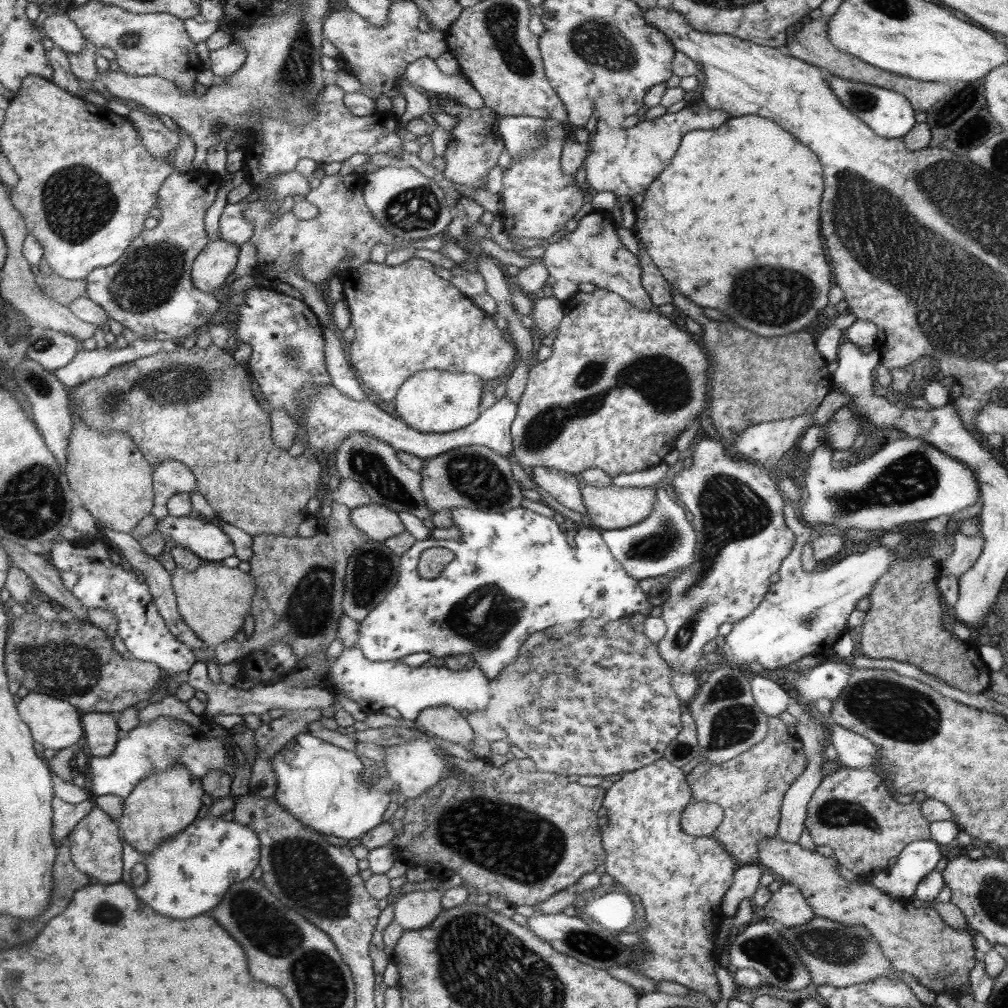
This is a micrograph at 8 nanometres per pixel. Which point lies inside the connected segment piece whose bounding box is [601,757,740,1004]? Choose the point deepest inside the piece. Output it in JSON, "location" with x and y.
{"location":[681,878]}

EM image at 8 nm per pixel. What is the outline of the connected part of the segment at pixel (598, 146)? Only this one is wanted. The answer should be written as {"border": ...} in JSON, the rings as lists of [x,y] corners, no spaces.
{"border":[[[695,98],[676,113],[665,113],[664,116],[658,116],[654,120],[644,118],[644,122],[638,122],[630,128],[611,128],[604,121],[597,120],[595,133],[588,143],[589,151],[584,162],[586,167],[585,187],[593,193],[597,191],[612,192],[618,198],[624,195],[632,197],[639,192],[644,192],[652,184],[652,181],[669,165],[684,134],[689,130],[716,129],[731,118],[731,114],[728,114],[728,112],[712,109],[708,107],[704,99]]]}

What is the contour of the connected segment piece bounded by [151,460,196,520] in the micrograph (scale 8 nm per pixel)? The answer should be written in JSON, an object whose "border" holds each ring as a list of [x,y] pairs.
{"border":[[[164,460],[153,468],[153,510],[152,515],[157,519],[166,517],[167,500],[179,492],[192,493],[196,491],[196,478],[176,460]]]}

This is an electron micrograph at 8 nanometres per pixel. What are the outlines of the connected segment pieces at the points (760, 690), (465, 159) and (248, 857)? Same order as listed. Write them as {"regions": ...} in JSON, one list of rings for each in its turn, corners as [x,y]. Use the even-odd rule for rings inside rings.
{"regions":[[[[753,674],[750,684],[756,704],[769,717],[779,717],[793,701],[789,693],[767,675]]],[[[452,99],[442,100],[439,105],[446,114],[455,116],[459,121],[451,131],[450,140],[444,152],[446,160],[445,169],[442,171],[444,178],[456,184],[486,188],[488,172],[492,167],[498,165],[498,158],[504,149],[504,141],[498,129],[500,115],[486,106],[480,110],[472,110]]],[[[208,814],[204,816],[204,818],[196,818],[189,826],[186,826],[185,830],[182,830],[179,834],[175,836],[168,837],[166,841],[162,841],[158,843],[158,847],[152,851],[152,853],[141,853],[140,851],[134,849],[132,845],[126,843],[124,838],[121,839],[122,848],[123,848],[123,876],[121,881],[126,886],[134,886],[132,888],[132,892],[142,900],[142,902],[146,902],[152,910],[156,910],[158,914],[162,914],[162,916],[166,916],[166,918],[176,918],[176,920],[184,920],[184,918],[194,918],[194,916],[198,916],[198,914],[204,914],[204,912],[208,912],[208,910],[212,910],[216,904],[220,904],[220,898],[226,894],[230,885],[242,882],[242,880],[251,876],[254,869],[259,866],[260,861],[260,839],[257,837],[256,832],[249,828],[248,826],[244,826],[240,822],[235,822],[234,820],[222,820],[221,816],[212,816],[212,814]],[[138,863],[143,863],[148,866],[148,879],[146,883],[142,884],[140,888],[136,888],[134,883],[132,883],[132,878],[130,878],[130,874],[134,865]]]]}

